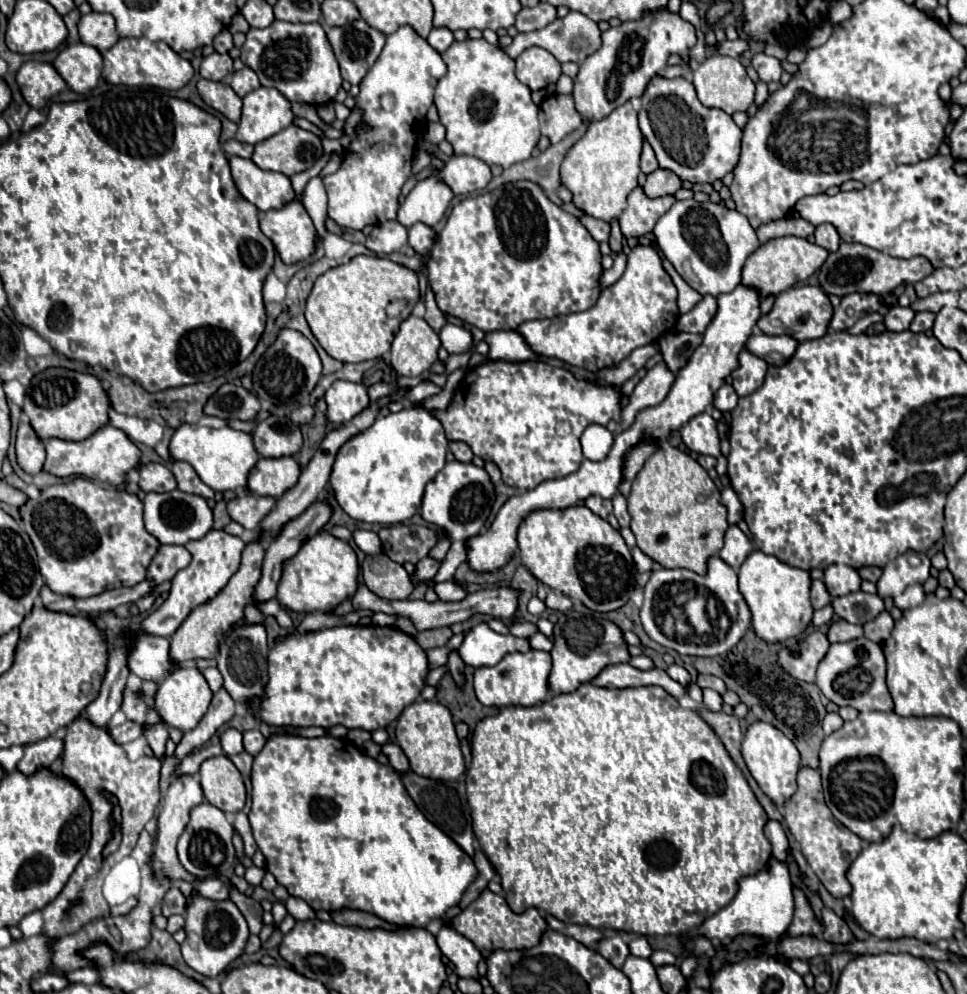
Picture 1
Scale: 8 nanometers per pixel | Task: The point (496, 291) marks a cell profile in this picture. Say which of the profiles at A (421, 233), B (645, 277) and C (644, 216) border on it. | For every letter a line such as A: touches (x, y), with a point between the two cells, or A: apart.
A: touches (432, 247)
B: touches (562, 314)
C: apart

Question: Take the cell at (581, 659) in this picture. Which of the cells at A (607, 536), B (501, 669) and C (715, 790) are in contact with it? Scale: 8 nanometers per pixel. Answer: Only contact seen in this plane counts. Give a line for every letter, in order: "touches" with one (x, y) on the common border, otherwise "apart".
A: touches (592, 611)
B: touches (549, 672)
C: touches (573, 690)

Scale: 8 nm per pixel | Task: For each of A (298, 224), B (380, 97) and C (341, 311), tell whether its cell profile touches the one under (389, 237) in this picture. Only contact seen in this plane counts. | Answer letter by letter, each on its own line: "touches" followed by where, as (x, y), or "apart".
A: apart
B: touches (384, 221)
C: touches (377, 254)

